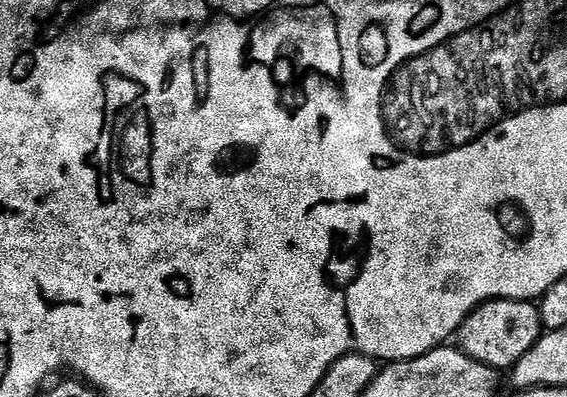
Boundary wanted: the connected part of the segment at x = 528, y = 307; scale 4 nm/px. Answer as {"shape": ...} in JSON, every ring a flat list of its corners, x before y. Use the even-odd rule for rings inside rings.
{"shape":[[489,300,474,309,456,333,457,347,476,362,484,362,495,370,513,369,514,363,543,335,542,315,533,303,524,300]]}

